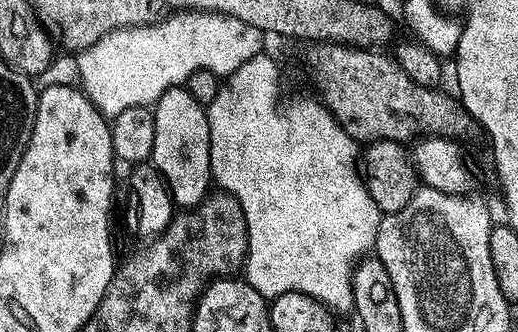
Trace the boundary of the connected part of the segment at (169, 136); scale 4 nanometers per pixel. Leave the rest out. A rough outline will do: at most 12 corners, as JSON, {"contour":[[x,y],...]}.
{"contour":[[186,87],[154,103],[150,161],[177,206],[209,196],[210,123]]}

